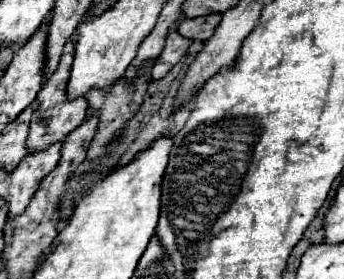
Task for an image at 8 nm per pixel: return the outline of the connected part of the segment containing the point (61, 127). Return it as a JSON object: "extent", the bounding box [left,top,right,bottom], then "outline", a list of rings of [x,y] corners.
{"extent":[27,40,87,152],"outline":[[[67,40],[59,68],[51,74],[51,78],[43,84],[37,100],[39,100],[39,108],[37,112],[33,112],[33,120],[31,120],[31,132],[27,138],[27,146],[29,152],[33,150],[43,150],[53,142],[63,142],[65,136],[77,128],[85,116],[87,116],[87,100],[85,98],[77,98],[77,100],[69,100],[67,98],[67,80],[69,80],[69,72],[71,72],[71,64],[73,64],[73,50],[75,50],[75,42]]]}

